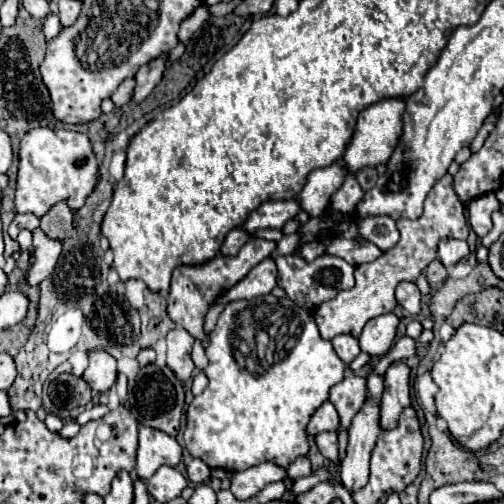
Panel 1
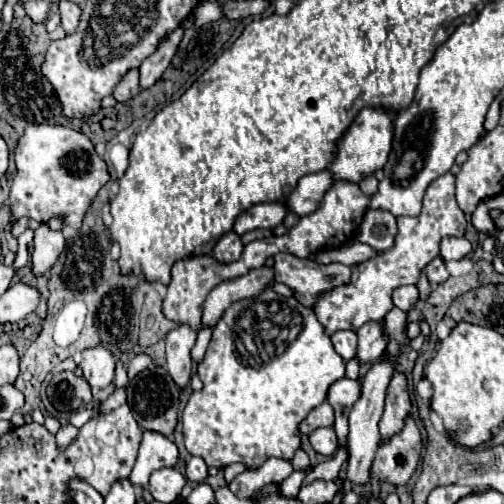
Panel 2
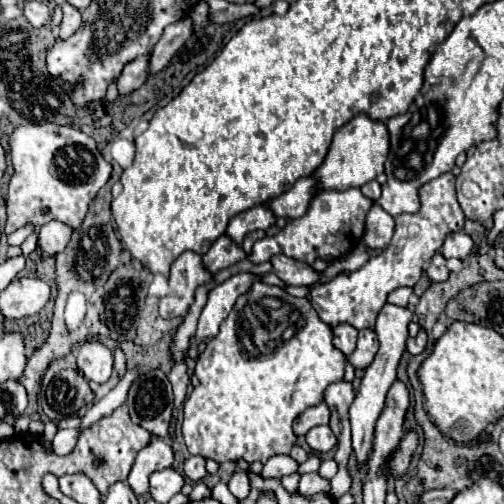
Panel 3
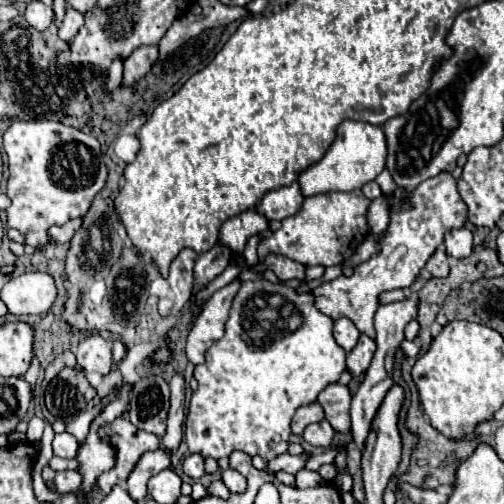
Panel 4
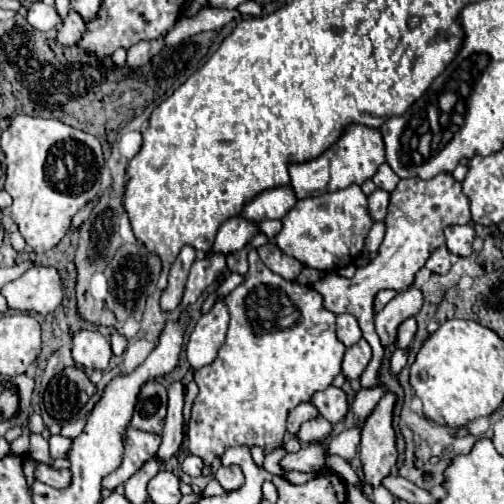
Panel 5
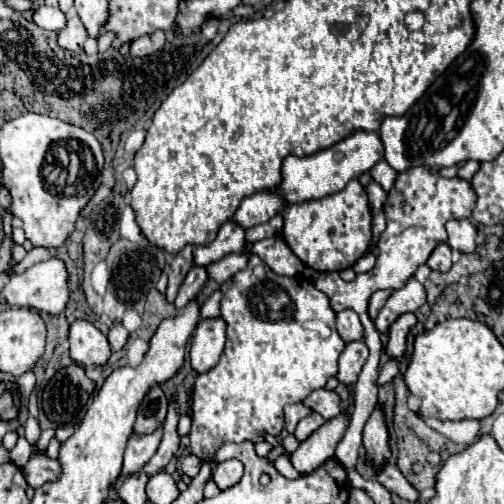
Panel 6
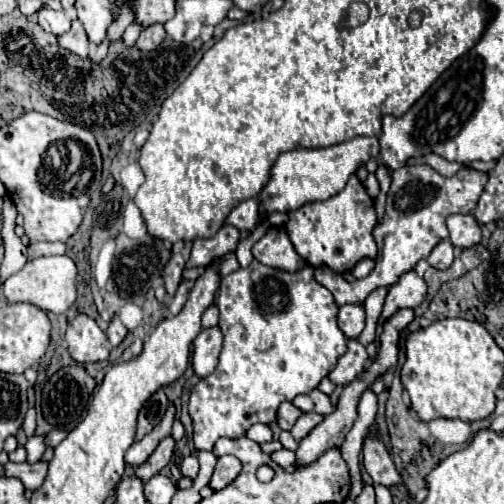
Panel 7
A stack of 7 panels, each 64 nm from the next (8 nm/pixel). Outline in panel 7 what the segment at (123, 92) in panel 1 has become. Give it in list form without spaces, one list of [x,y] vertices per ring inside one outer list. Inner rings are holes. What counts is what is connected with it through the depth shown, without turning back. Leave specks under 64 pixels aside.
[[[152,24],[146,30],[142,30],[142,34],[140,34],[140,38],[134,46],[140,48],[140,52],[150,52],[150,50],[156,50],[162,44],[164,36],[166,36],[164,28],[160,28],[160,24]]]

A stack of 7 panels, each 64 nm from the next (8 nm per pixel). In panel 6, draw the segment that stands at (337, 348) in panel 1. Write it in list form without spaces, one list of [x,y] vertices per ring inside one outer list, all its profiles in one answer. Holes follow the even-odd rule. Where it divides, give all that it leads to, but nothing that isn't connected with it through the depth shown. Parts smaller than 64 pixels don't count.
[[[342,310],[338,312],[338,334],[340,338],[350,344],[354,340],[362,340],[364,336],[364,330],[362,330],[362,324],[360,324],[360,318],[354,310]]]

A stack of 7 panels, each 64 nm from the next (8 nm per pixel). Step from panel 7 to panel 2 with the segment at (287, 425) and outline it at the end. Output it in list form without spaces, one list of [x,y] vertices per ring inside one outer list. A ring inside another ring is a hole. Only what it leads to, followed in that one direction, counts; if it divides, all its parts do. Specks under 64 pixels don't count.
[[[322,402],[320,406],[316,406],[308,418],[300,424],[300,432],[302,434],[312,434],[316,428],[332,428],[334,424],[334,412],[332,412],[332,406],[328,402]]]

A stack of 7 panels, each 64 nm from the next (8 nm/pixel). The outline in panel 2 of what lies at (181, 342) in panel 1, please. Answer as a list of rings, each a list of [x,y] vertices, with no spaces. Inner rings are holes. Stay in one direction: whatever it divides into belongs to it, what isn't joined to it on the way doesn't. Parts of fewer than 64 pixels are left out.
[[[180,324],[176,330],[168,332],[168,336],[166,336],[168,372],[180,388],[184,388],[190,382],[190,372],[192,372],[190,350],[192,350],[194,342],[196,342],[196,332],[184,324]]]

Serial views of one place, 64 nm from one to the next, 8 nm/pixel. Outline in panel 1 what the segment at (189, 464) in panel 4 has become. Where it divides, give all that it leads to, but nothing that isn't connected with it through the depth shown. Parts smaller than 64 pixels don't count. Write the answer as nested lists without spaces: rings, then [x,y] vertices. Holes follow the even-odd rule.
[[[192,458],[192,462],[186,466],[186,470],[188,470],[188,478],[194,484],[204,484],[210,480],[210,468],[200,458]]]

